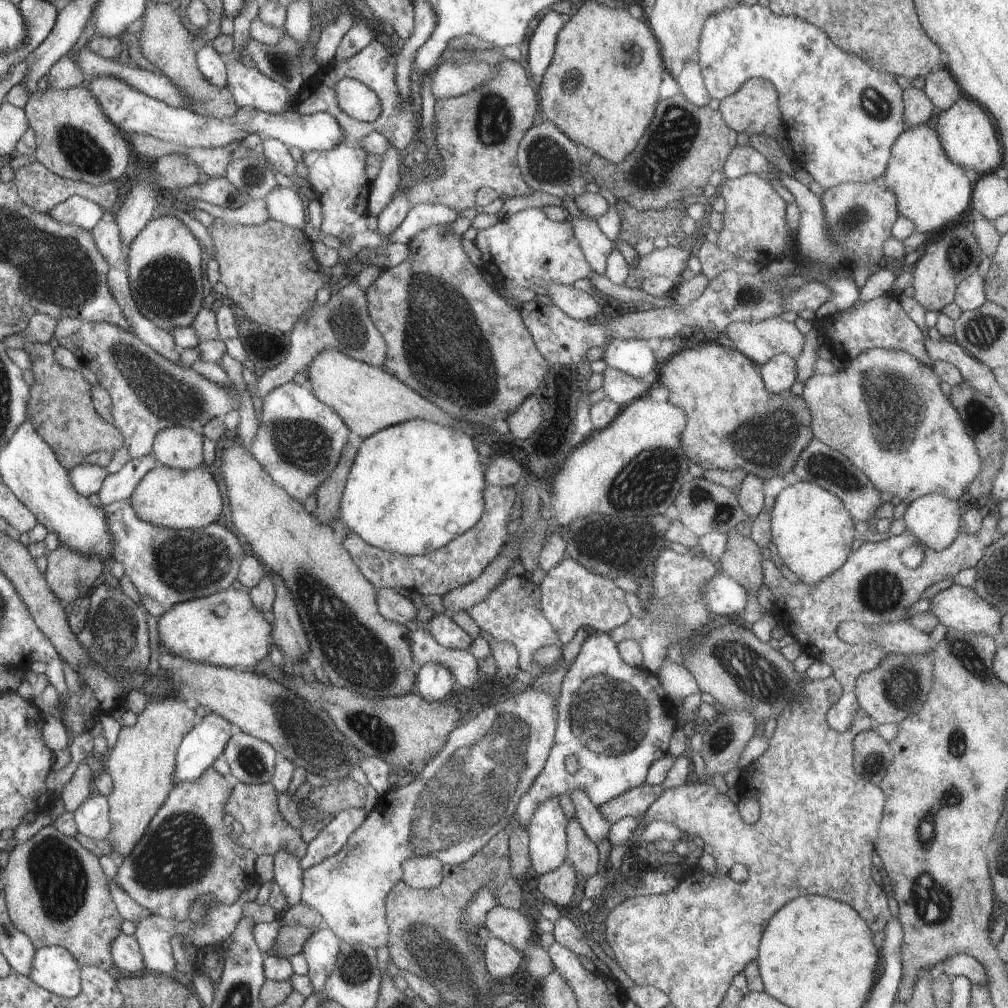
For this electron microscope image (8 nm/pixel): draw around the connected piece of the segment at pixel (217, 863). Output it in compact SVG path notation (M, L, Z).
M213 766L196 780L173 787L133 854L118 867L114 879L130 898L152 915L185 921L201 895L212 895L229 905L258 882L254 869L257 854L234 840L222 821L233 788Z

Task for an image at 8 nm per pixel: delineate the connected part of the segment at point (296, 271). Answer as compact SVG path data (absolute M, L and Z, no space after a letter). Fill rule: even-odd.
M272 218L257 225L241 225L216 219L210 226L211 237L215 242L215 257L219 262L220 282L227 288L226 302L242 308L244 314L258 322L260 326L275 328L289 336L299 319L316 302L316 294L331 282L332 268L322 268L312 254L312 246L300 228L294 228Z

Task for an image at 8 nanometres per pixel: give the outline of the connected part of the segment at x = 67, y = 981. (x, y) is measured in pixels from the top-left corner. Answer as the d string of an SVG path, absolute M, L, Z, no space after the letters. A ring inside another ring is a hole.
M58 945L37 949L29 977L48 992L61 997L77 997L81 994L78 961L69 949Z

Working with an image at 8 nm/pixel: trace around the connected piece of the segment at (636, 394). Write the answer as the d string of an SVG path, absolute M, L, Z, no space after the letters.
M608 366L603 371L602 387L605 396L621 408L637 398L648 395L652 388L643 380L635 379L631 374Z

